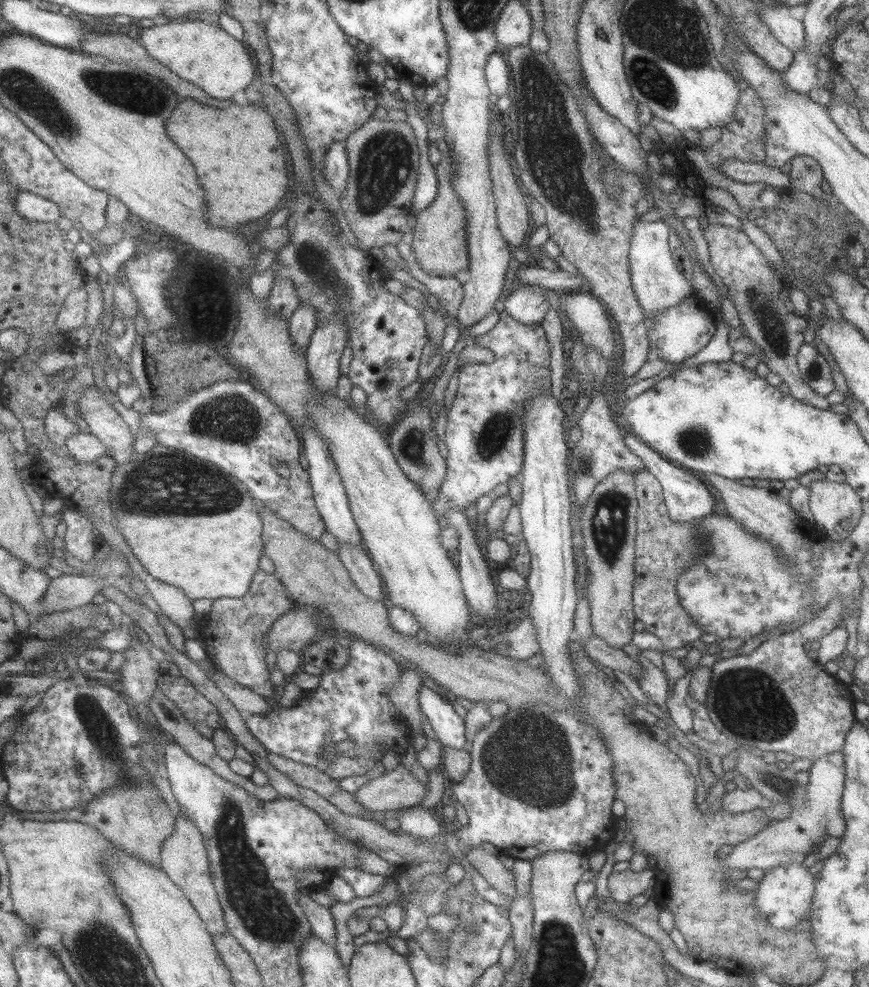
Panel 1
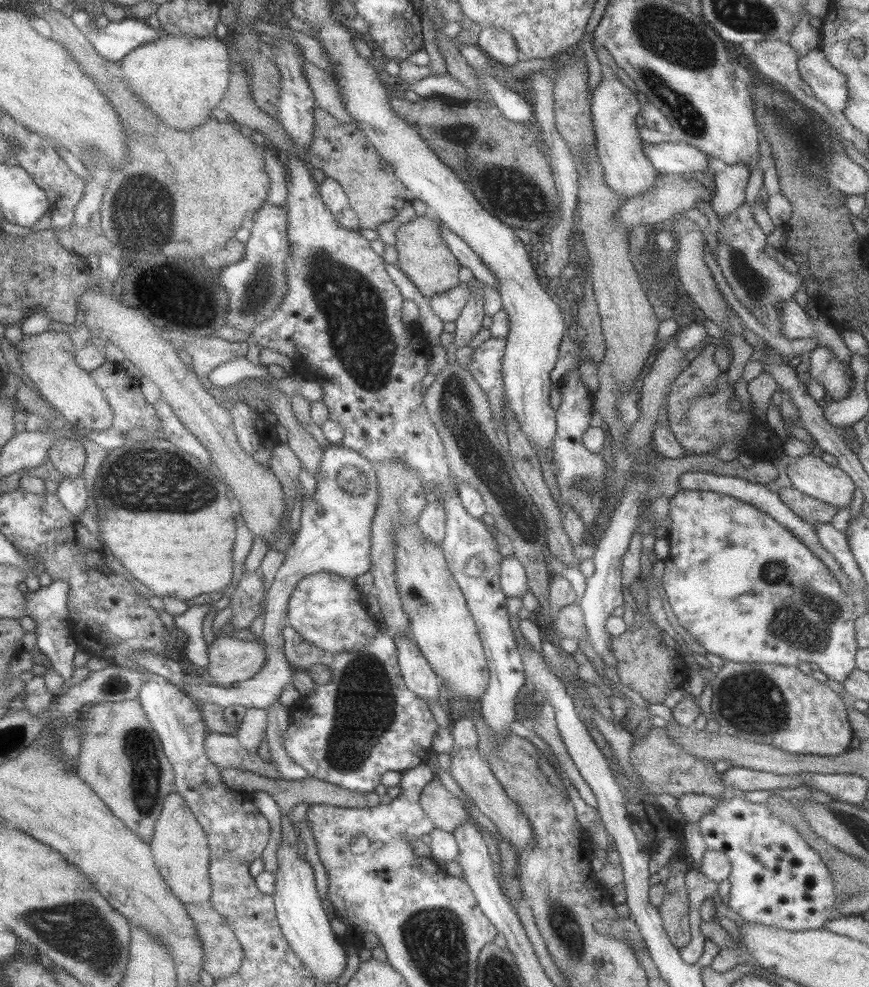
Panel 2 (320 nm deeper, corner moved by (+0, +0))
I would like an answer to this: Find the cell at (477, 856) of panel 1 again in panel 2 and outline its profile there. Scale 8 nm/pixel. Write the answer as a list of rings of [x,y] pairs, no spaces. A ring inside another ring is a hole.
[[[431,779],[421,789],[419,804],[433,824],[452,833],[463,821],[471,821],[468,810],[452,793],[447,791],[439,779]]]

